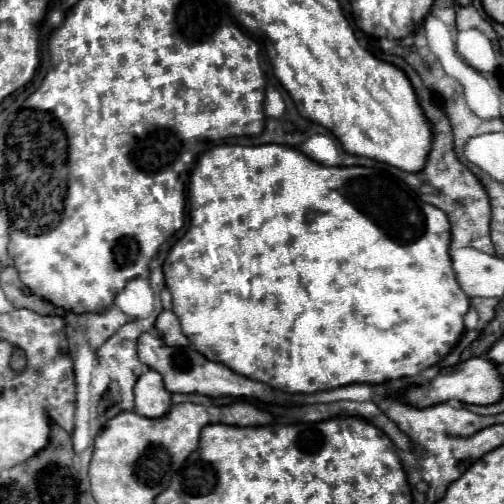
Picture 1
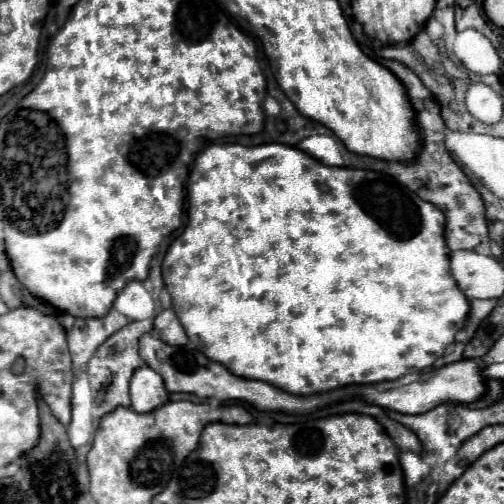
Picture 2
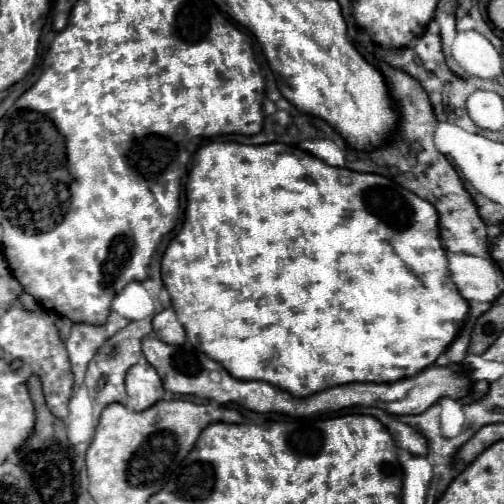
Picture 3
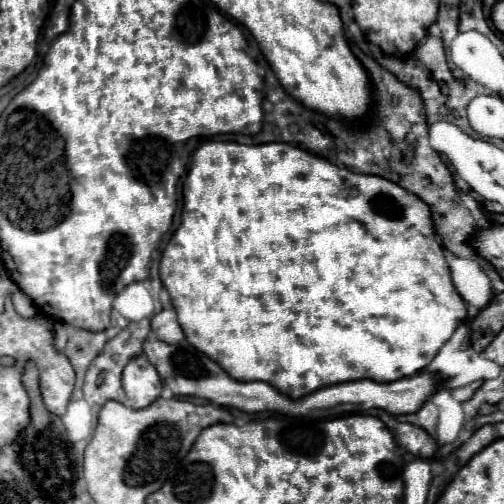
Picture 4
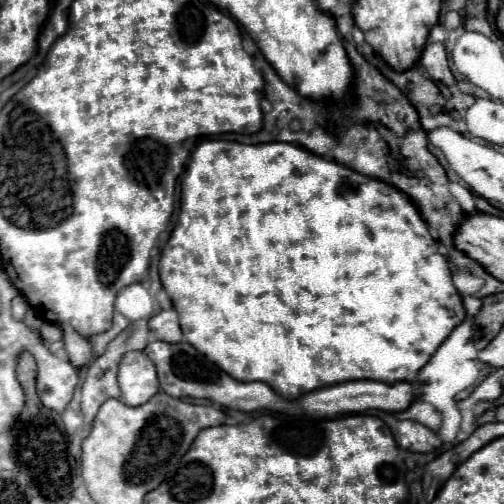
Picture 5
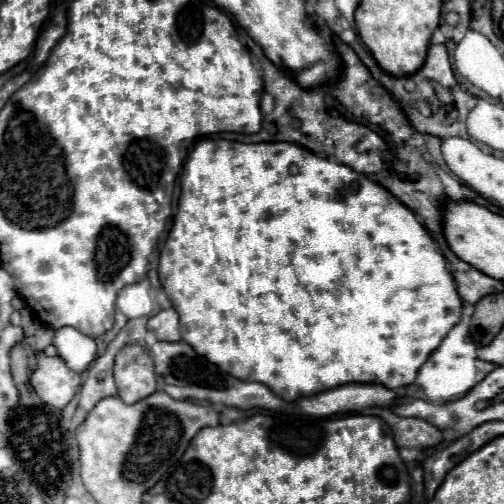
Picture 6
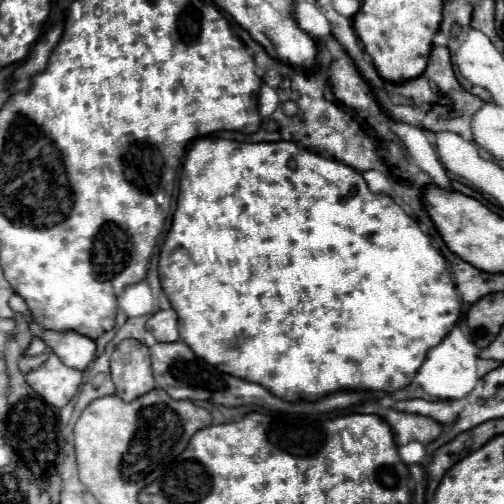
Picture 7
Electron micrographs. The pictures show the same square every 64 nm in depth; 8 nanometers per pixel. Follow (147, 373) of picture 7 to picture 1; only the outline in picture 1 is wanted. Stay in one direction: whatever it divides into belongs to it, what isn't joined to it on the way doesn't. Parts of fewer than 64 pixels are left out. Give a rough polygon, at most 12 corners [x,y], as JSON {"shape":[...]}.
{"shape":[[144,372],[134,388],[134,412],[164,418],[172,394],[162,376]]}

